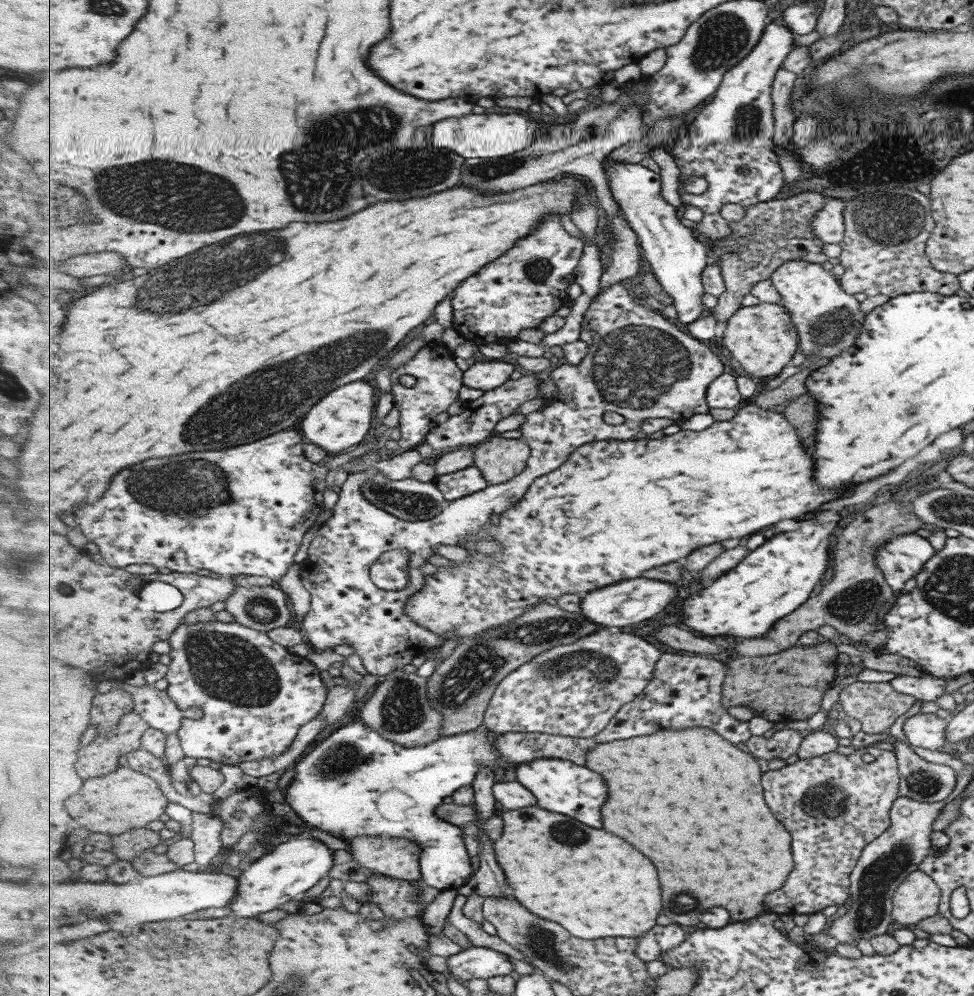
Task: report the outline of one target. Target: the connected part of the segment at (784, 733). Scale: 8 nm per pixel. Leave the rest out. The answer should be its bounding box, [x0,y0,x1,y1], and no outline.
[745,728,805,762]

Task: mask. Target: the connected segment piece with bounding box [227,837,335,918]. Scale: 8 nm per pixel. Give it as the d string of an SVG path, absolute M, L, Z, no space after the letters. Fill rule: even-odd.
M295 838L290 842L283 842L281 845L275 845L269 853L265 853L263 857L259 857L257 861L249 866L245 871L242 871L239 876L239 894L237 898L227 906L231 910L231 914L237 917L255 917L263 912L271 912L275 908L279 908L285 902L291 902L299 898L303 892L311 890L317 882L321 882L323 878L330 877L330 871L335 867L335 851L329 848L325 842L315 838Z

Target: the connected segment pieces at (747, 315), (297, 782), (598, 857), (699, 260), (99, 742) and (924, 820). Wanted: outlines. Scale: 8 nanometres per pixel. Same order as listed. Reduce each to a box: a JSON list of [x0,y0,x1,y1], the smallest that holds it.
[[722,302,801,378],[281,718,504,891],[494,806,663,940],[605,160,709,326],[79,710,149,781],[825,795,944,946]]

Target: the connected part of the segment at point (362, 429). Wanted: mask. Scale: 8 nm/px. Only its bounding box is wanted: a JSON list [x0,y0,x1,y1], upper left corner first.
[301,379,378,455]

